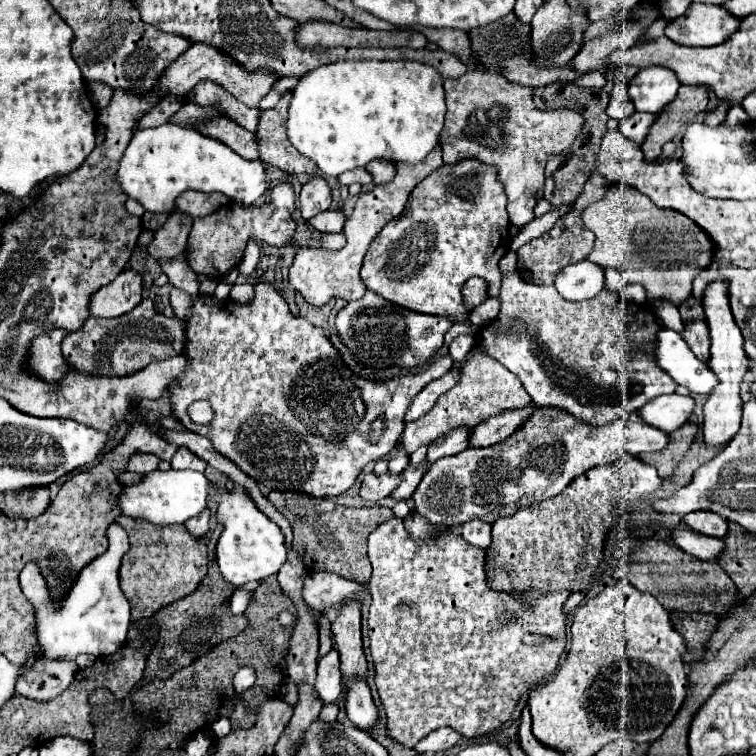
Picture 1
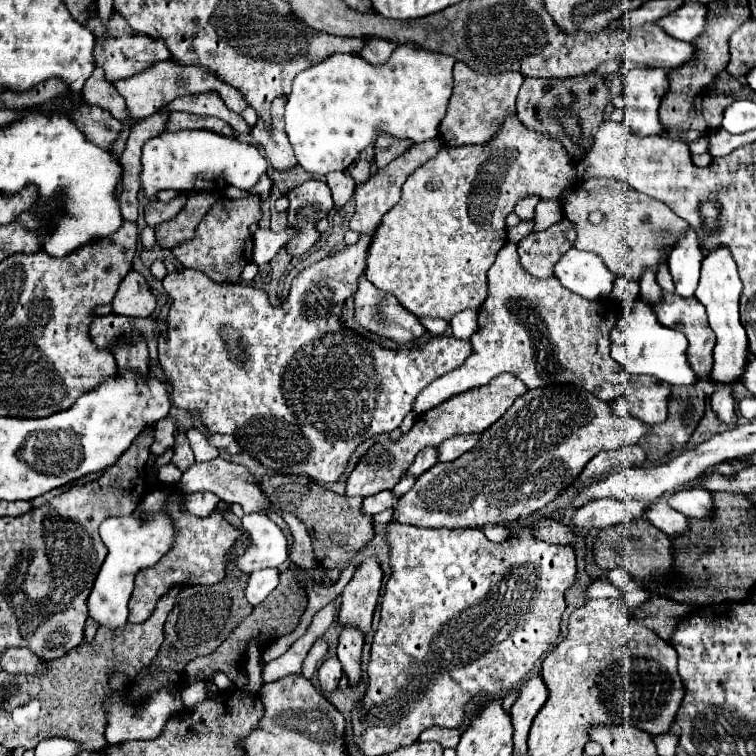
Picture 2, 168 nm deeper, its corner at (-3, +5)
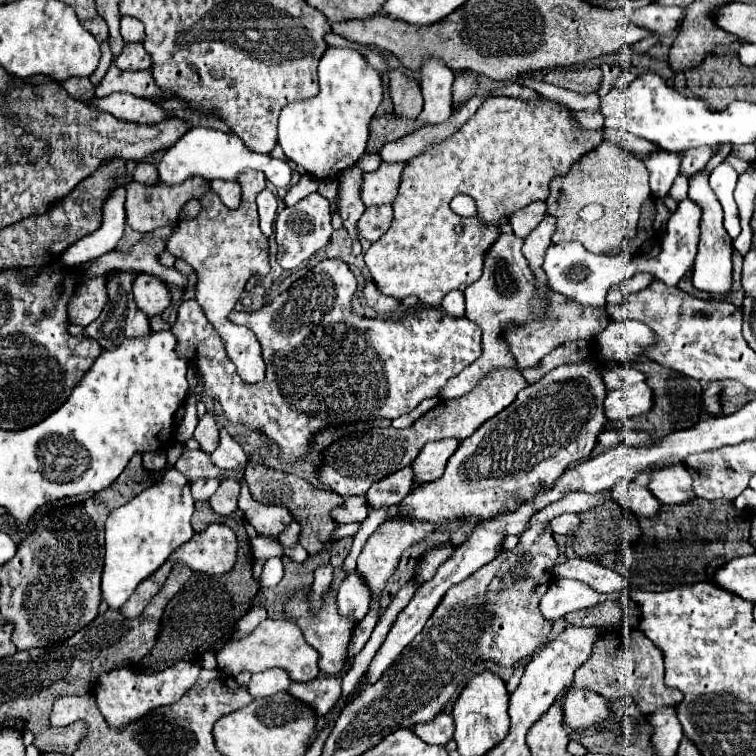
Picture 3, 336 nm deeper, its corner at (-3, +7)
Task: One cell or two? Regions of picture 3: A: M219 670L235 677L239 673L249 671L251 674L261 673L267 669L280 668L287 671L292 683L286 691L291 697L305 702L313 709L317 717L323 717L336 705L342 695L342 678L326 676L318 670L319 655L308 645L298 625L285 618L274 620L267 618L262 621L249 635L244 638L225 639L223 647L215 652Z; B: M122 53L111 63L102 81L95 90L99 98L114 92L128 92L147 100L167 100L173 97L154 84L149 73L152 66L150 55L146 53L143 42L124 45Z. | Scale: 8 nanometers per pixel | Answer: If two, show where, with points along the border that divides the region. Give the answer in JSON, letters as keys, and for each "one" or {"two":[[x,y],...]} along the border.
{"A":{"two":[[319,673],[316,678],[306,682],[293,682]]},"B":{"two":[[112,62],[123,70],[148,71]]}}

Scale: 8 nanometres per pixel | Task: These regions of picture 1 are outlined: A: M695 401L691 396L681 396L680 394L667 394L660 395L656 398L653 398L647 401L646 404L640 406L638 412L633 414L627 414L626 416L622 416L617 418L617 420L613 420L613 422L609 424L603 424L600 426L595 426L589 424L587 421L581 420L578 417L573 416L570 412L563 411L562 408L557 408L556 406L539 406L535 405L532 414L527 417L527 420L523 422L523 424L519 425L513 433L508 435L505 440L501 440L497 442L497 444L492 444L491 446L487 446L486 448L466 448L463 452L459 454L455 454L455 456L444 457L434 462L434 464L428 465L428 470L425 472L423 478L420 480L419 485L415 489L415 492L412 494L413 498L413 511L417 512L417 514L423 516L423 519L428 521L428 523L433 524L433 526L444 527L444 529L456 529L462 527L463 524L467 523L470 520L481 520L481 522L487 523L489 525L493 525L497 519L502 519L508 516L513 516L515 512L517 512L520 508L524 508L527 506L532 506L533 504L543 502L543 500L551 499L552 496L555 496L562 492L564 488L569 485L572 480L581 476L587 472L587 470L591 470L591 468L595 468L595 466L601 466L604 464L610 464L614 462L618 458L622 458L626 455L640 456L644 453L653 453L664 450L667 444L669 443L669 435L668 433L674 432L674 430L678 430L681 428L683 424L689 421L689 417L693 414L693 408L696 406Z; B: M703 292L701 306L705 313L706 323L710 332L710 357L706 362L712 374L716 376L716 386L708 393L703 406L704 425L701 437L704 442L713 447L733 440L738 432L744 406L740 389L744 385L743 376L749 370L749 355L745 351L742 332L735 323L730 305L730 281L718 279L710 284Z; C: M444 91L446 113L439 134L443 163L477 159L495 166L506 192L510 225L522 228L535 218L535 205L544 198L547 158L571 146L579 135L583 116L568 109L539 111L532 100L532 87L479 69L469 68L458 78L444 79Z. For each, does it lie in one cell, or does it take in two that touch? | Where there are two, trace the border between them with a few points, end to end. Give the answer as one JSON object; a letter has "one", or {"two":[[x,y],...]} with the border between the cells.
{"A":{"two":[[635,413],[644,422],[667,433]]},"B":"one","C":"one"}

